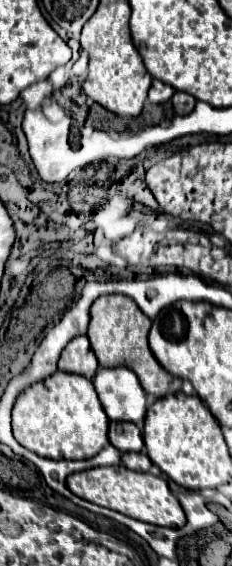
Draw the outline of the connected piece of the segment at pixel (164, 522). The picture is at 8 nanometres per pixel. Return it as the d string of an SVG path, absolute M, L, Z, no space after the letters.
M124 465L118 467L94 467L86 469L82 473L72 473L66 481L68 489L100 507L114 509L118 513L124 513L132 519L160 525L160 527L184 527L186 515L178 503L178 499L172 495L168 483L162 477L156 477L152 473L134 473L126 469Z

